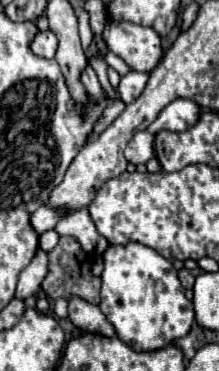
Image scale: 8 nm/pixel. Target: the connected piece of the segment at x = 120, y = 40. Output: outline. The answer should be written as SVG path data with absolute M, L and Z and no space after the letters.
M109 17L101 33L105 45L119 55L133 71L153 71L161 59L161 35L153 27Z

